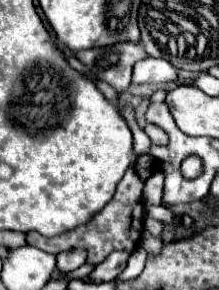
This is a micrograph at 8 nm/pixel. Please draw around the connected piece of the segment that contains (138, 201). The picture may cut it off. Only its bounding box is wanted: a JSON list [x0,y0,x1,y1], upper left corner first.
[26,172,144,264]

